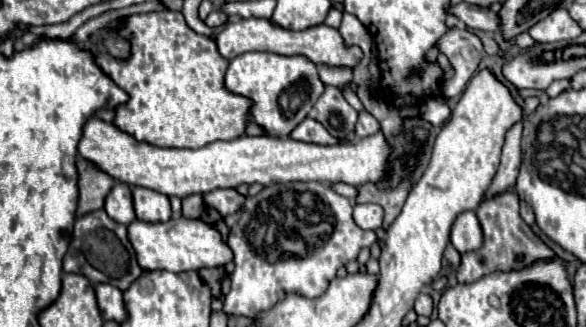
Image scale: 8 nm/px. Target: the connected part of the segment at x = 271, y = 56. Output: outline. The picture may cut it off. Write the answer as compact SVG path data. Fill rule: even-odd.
M250 51L230 61L226 87L232 93L250 97L254 107L252 119L266 129L268 135L286 137L312 111L312 103L324 93L324 83L318 77L318 65L304 55L278 55L268 51Z

